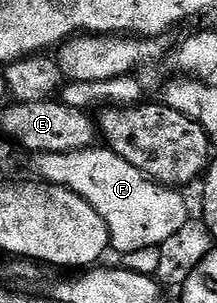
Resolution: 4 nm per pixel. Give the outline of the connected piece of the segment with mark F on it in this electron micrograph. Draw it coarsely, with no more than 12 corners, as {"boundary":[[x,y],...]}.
{"boundary":[[112,148],[41,152],[46,183],[99,211],[119,254],[189,218],[182,191]]}

